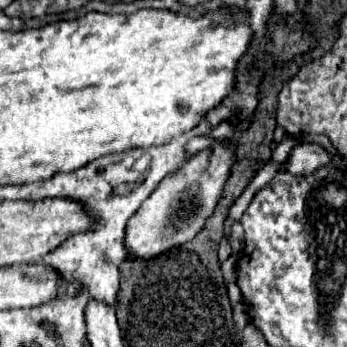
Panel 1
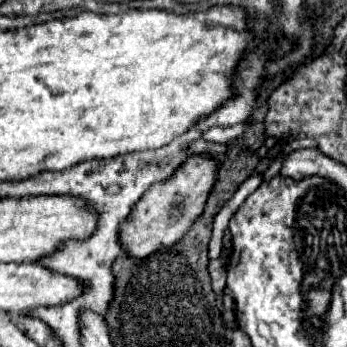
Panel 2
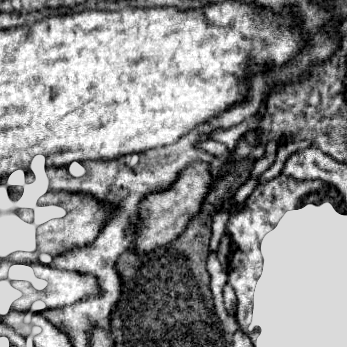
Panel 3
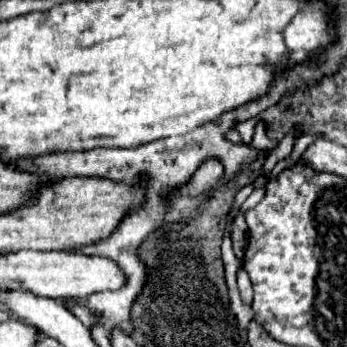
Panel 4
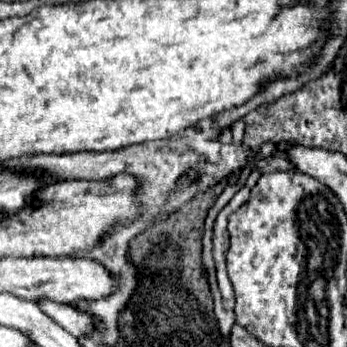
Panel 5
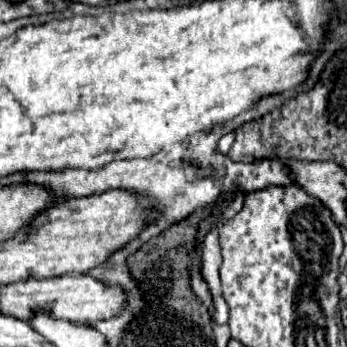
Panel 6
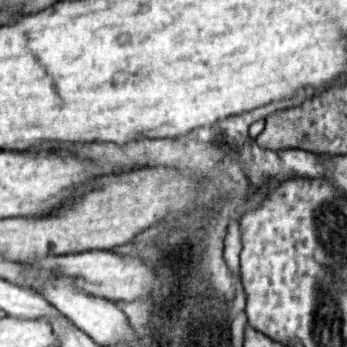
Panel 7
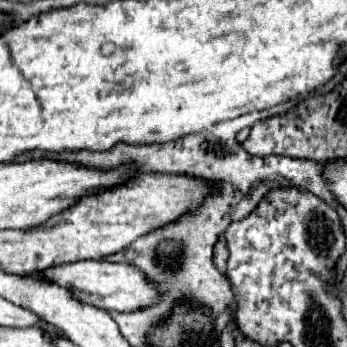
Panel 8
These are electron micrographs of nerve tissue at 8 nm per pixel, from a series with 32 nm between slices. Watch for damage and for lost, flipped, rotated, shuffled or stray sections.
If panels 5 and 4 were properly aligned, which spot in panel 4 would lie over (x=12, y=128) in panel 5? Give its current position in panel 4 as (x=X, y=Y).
(x=32, y=121)

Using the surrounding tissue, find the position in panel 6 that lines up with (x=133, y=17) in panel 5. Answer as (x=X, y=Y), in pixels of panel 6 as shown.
(x=117, y=34)

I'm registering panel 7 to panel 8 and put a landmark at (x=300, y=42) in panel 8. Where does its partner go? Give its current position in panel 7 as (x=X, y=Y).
(x=316, y=37)

